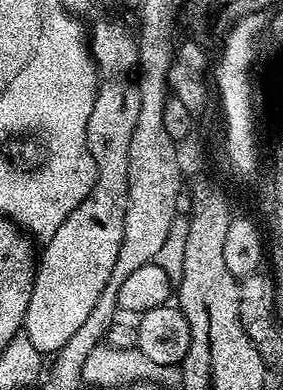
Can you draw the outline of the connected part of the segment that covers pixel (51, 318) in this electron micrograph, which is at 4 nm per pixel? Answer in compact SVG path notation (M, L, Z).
M98 21L94 25L94 41L92 37L92 56L98 72L105 80L98 86L98 94L92 103L92 115L88 115L88 151L92 151L92 159L96 163L96 179L90 195L74 208L73 211L56 227L56 235L45 242L43 251L36 261L34 270L34 286L32 299L28 299L24 336L43 355L57 353L76 330L84 324L84 319L100 299L100 291L108 283L108 275L112 275L112 263L116 263L116 255L120 251L120 239L124 235L124 211L128 211L128 147L132 143L132 130L136 127L136 115L140 115L140 95L132 91L132 85L122 76L133 70L138 63L138 38L130 33L118 21Z

